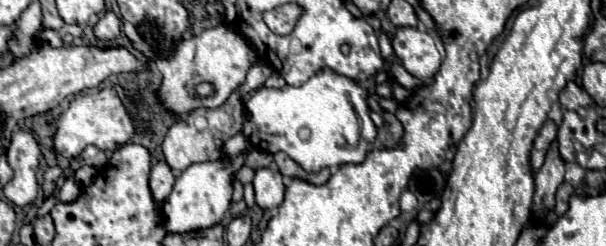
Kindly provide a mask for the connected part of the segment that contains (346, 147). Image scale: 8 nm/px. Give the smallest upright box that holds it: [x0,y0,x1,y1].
[242,67,376,173]

